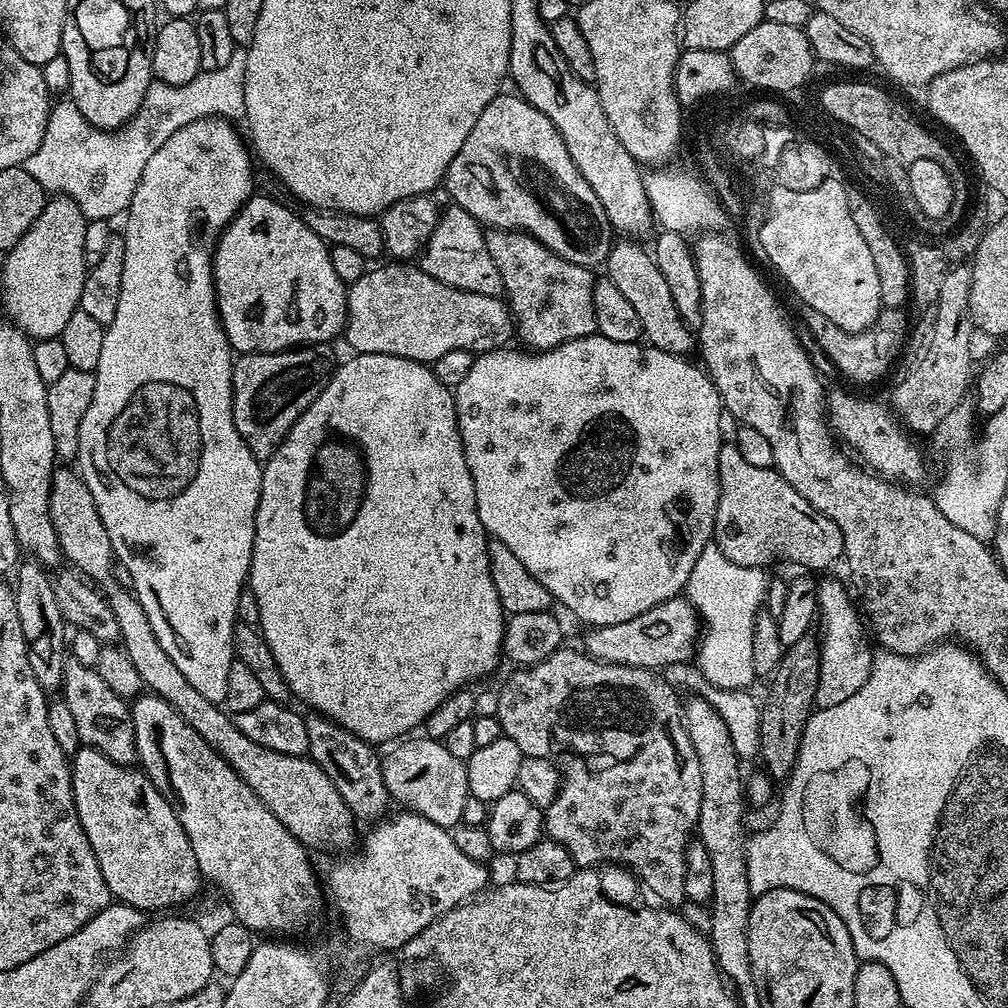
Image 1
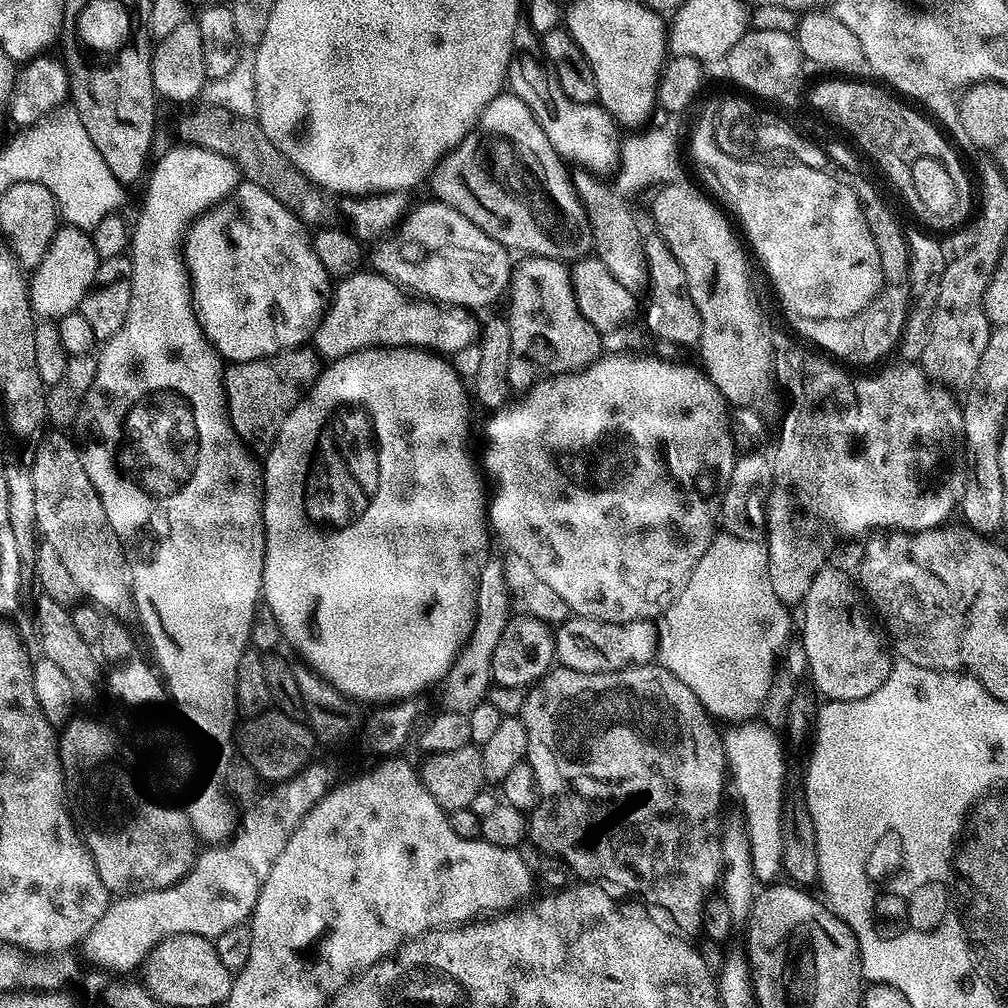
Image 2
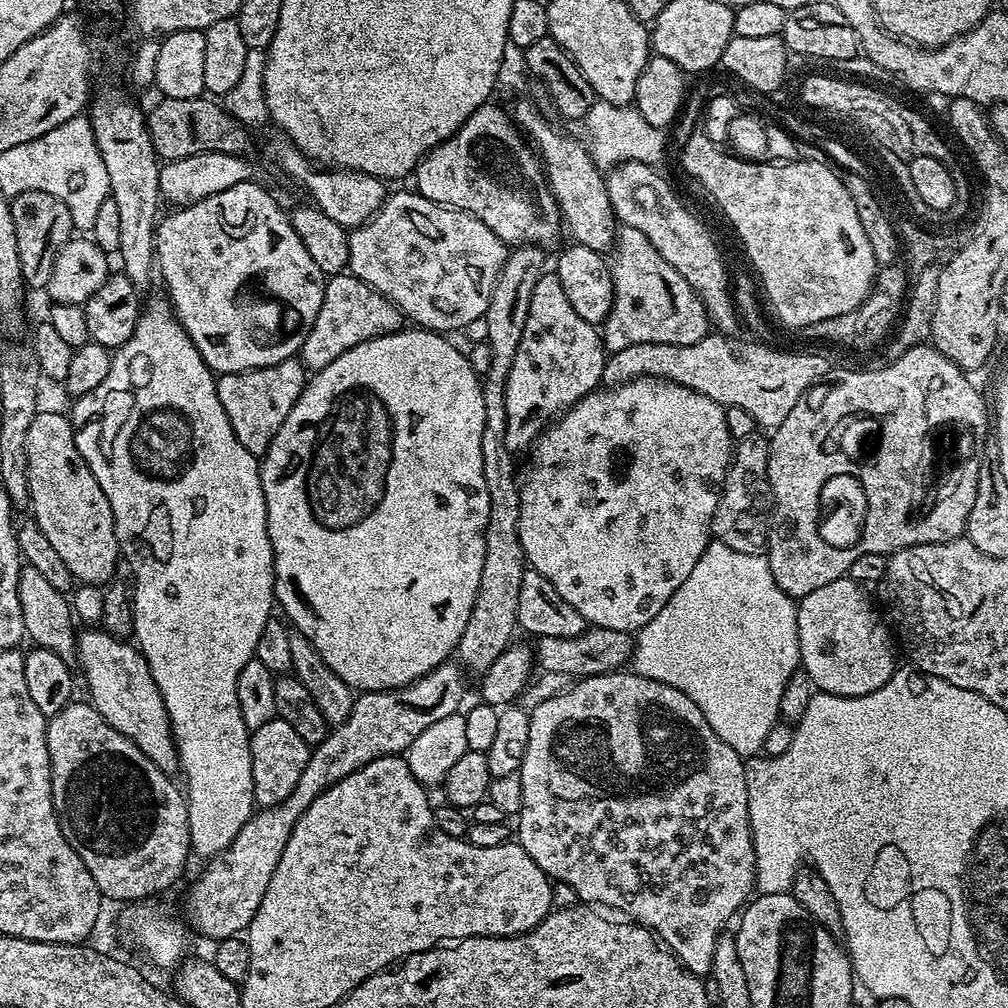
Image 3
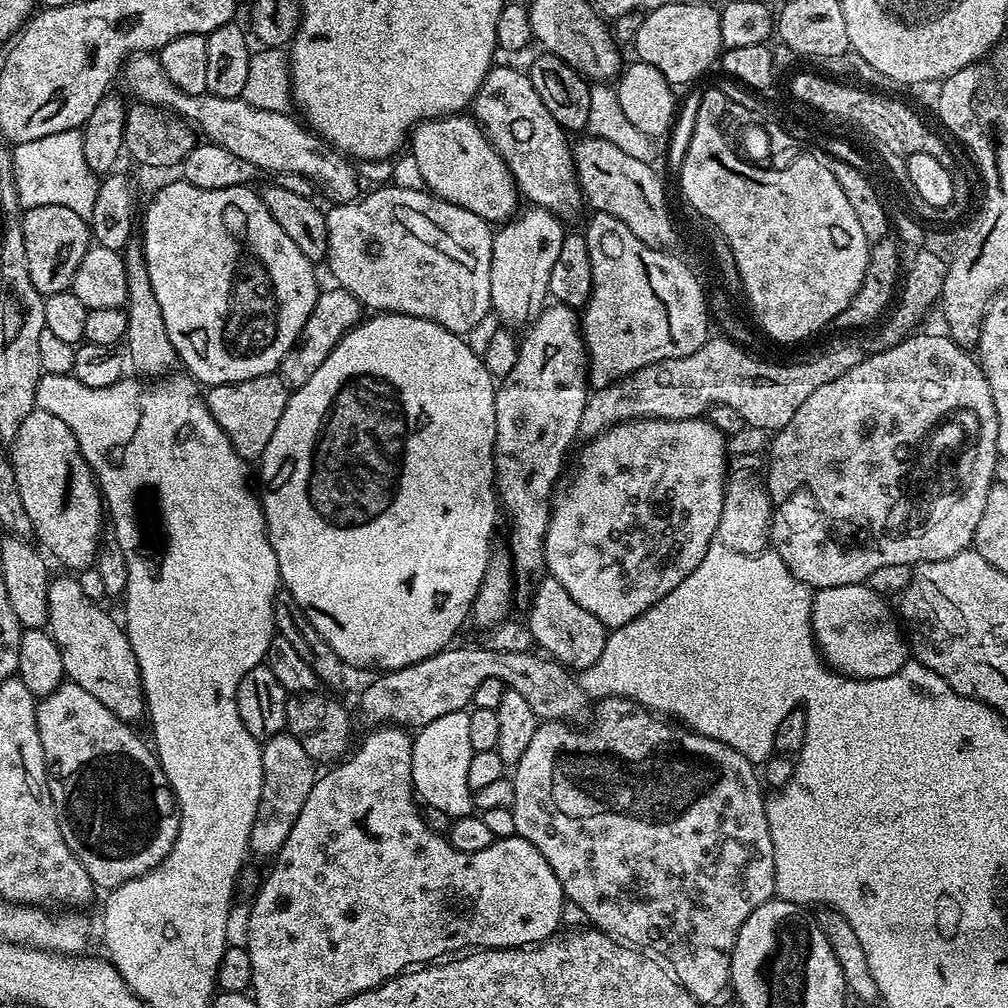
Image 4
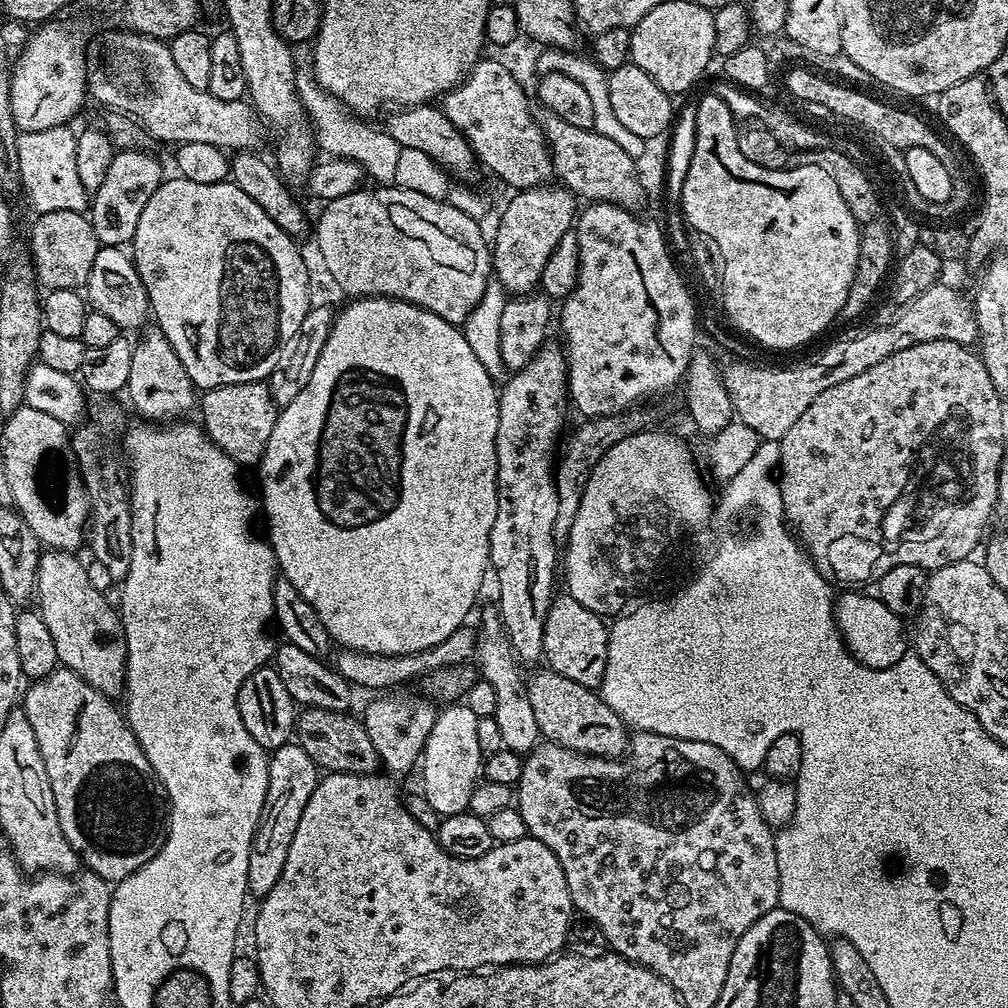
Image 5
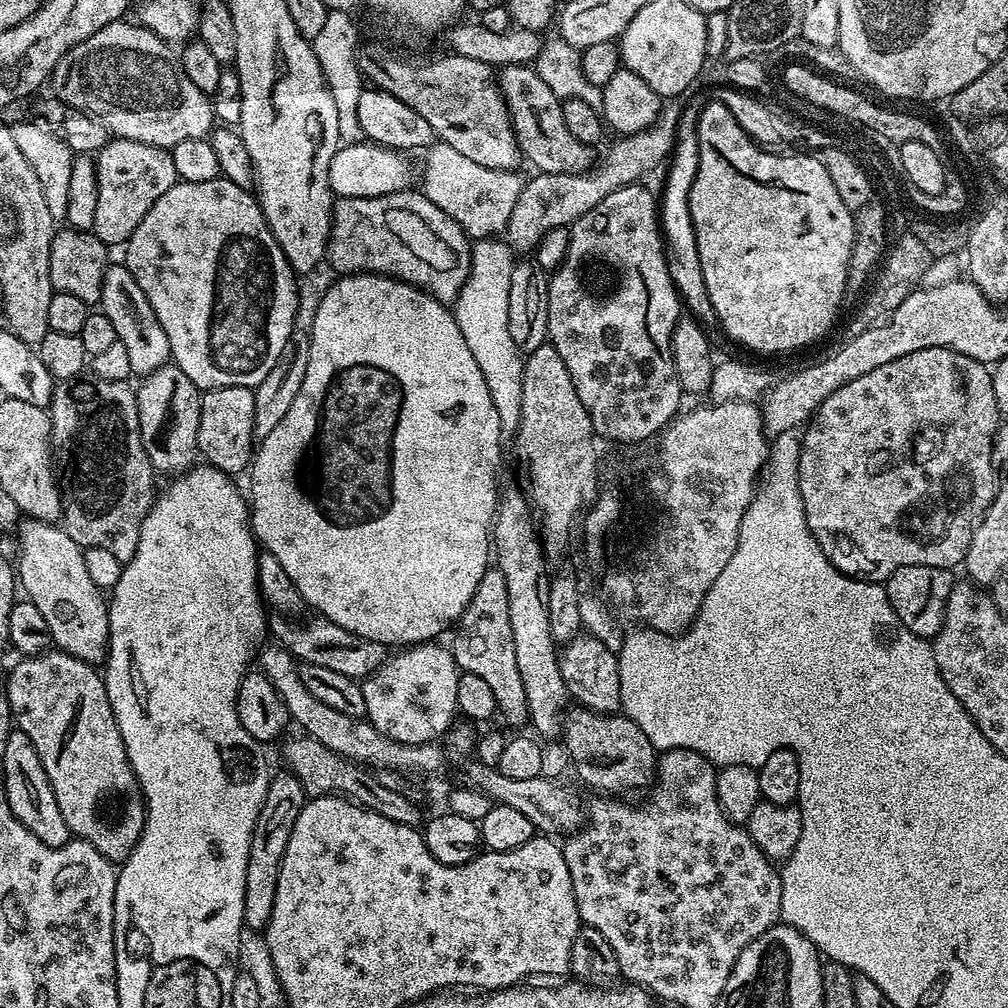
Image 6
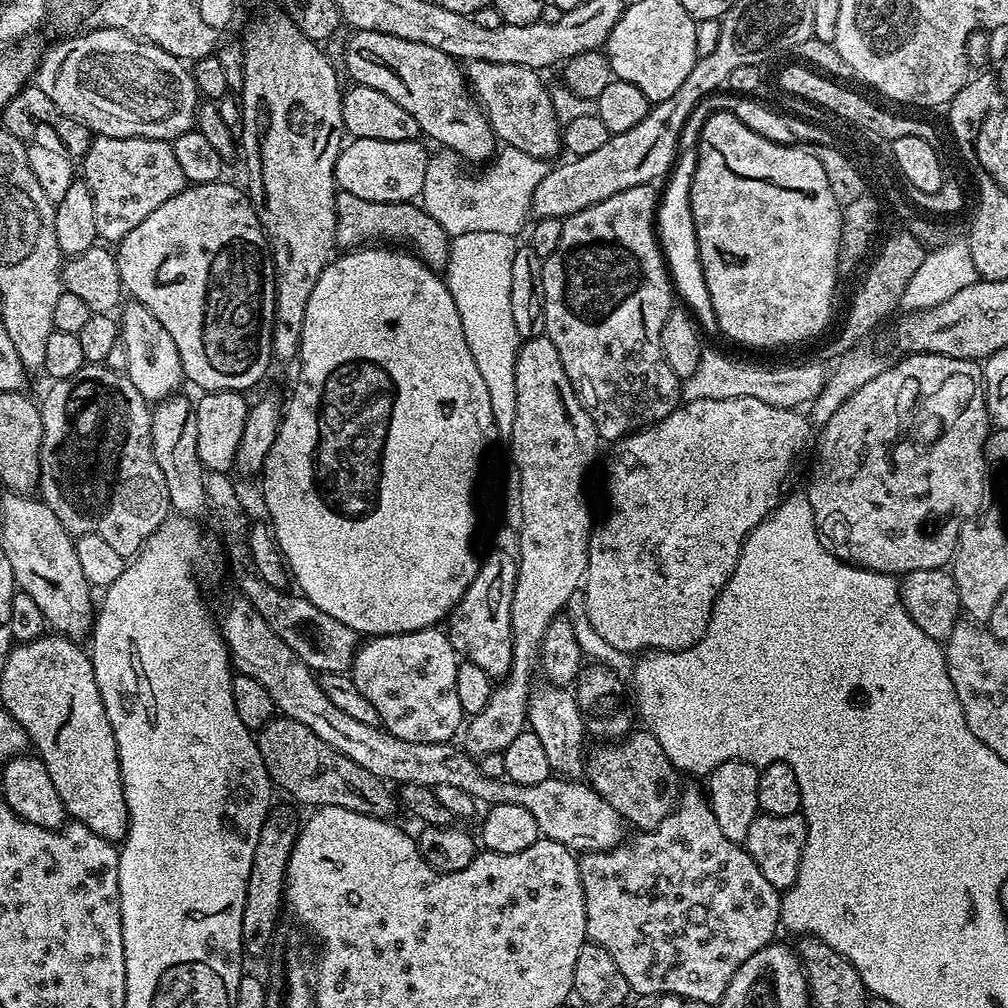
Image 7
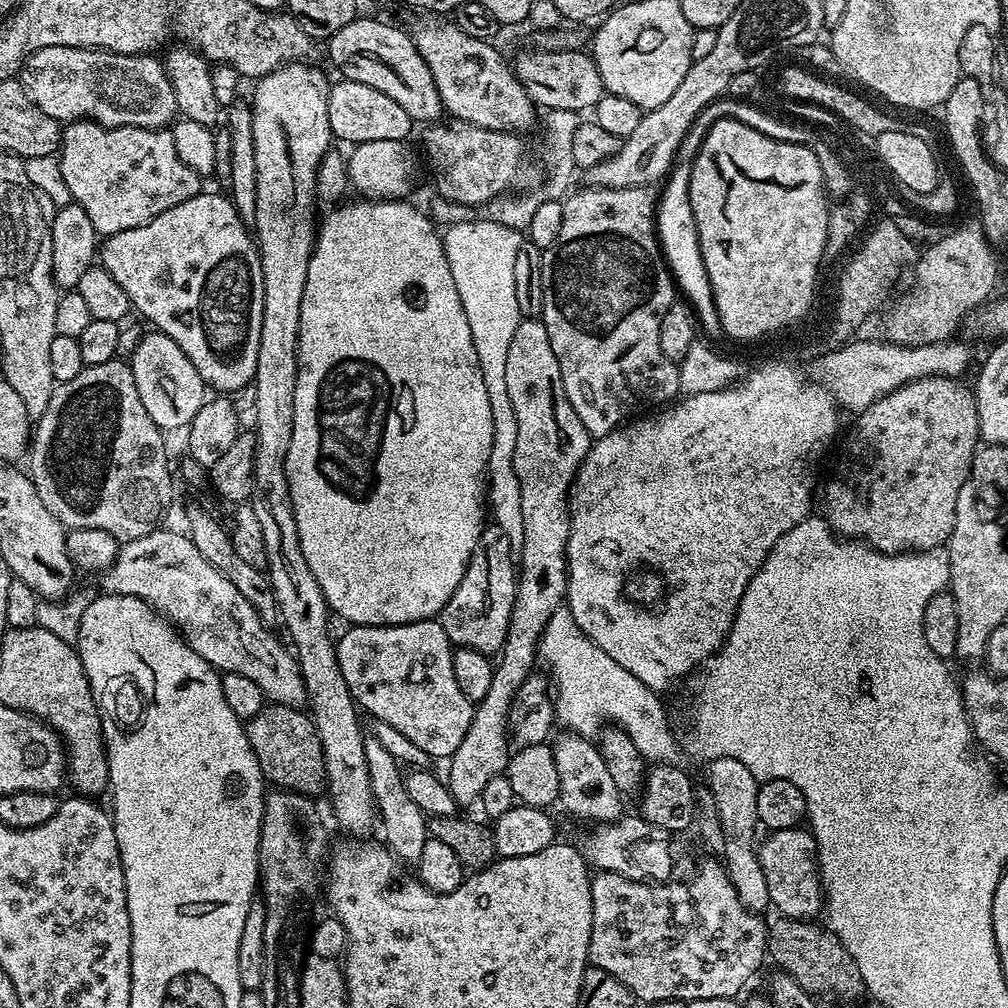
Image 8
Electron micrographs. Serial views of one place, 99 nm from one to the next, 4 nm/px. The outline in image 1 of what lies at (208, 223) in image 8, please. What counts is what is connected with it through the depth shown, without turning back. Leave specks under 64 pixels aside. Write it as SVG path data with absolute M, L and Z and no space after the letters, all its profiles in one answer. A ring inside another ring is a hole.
M253 195L238 210L236 217L230 221L224 231L220 233L216 250L212 253L212 281L216 287L216 308L220 311L220 324L224 327L224 333L228 339L233 353L247 354L250 352L283 352L297 346L320 346L323 340L332 340L341 335L344 330L344 323L348 317L348 289L342 278L334 270L330 262L330 248L324 243L310 226L305 224L299 215L295 216L284 204L271 200L268 196Z

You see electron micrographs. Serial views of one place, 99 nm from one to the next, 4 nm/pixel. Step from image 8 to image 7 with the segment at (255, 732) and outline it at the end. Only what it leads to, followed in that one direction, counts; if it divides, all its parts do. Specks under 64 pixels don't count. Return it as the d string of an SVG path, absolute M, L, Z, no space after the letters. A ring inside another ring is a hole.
M273 718L265 728L259 729L256 745L273 785L279 791L281 788L282 791L289 792L293 801L321 808L342 806L367 816L395 817L398 796L389 781L370 774L370 770L365 770L358 766L358 762L346 758L346 754L334 750L334 746L326 746L326 742L322 742L314 730L306 730L302 722Z

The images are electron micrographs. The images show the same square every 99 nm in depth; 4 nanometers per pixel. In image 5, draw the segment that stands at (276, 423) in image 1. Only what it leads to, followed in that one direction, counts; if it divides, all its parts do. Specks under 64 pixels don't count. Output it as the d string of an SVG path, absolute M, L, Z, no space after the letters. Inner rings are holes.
M255 380L207 389L199 397L199 412L204 431L235 464L259 465L266 450L266 442L270 442L270 433L274 430L274 422L278 415L278 406L267 383Z

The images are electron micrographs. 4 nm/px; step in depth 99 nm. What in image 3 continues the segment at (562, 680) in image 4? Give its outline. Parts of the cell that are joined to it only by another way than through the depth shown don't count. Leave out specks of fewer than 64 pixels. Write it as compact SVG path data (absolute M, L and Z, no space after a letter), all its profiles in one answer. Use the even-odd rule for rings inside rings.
M452 663L440 664L422 678L401 688L362 692L353 699L348 717L342 723L335 725L322 743L311 749L306 770L302 770L302 778L298 778L298 786L294 786L294 794L290 794L290 798L283 800L278 806L253 811L246 826L242 826L242 830L238 832L231 846L219 856L211 857L207 861L208 869L193 882L192 889L188 892L186 920L193 933L201 932L202 935L209 936L209 941L212 942L240 936L250 926L258 906L262 906L262 894L266 894L266 886L270 886L270 878L274 878L274 866L278 866L278 858L282 858L282 850L286 850L286 842L290 838L292 827L296 825L302 814L306 814L310 802L314 802L314 798L318 798L318 794L322 794L330 785L342 782L342 778L354 774L359 768L374 762L379 756L407 753L411 743L432 722L441 721L447 715L454 715L461 711L460 703L464 700L464 673L466 672L459 663Z

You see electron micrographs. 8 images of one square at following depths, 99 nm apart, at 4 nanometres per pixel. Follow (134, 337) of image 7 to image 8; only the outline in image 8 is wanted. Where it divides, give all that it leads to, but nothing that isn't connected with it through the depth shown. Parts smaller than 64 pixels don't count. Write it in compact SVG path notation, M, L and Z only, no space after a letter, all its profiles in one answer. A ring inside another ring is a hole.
M148 330L141 335L130 363L134 386L138 386L138 398L142 398L142 406L146 406L146 414L150 414L152 421L162 430L187 429L206 399L206 385L198 370L194 370L190 358L182 354L165 332Z

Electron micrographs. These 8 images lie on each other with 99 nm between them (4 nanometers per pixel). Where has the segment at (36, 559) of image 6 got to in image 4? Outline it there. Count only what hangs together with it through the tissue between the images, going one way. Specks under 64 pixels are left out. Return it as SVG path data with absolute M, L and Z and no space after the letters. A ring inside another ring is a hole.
M53 575L48 586L48 624L54 642L62 650L64 675L71 683L82 686L82 690L94 694L119 720L136 722L146 712L144 687L125 625L87 597L75 575L64 575L68 576Z

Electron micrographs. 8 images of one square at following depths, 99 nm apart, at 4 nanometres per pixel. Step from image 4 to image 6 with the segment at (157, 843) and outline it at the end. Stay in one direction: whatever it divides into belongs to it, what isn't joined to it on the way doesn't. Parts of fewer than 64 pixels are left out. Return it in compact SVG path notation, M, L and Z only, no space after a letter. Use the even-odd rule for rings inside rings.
M49 650L42 656L17 659L8 676L6 695L15 727L30 738L42 766L50 778L58 810L69 833L77 840L90 842L98 854L113 862L127 860L140 840L146 809L140 784L128 761L126 746L106 694L104 677L93 665L59 650Z

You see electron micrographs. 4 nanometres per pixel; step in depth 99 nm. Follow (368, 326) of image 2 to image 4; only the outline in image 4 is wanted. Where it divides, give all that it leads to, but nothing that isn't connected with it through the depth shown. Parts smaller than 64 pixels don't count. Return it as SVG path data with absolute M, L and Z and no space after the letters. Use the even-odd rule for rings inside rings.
M331 286L324 288L319 298L314 302L314 310L310 310L310 318L306 318L306 326L302 326L302 334L296 340L296 347L289 350L280 363L278 372L289 389L301 388L306 382L310 382L314 370L330 358L330 350L338 346L338 342L351 328L355 328L362 319L362 305L354 294L350 294L345 288Z

